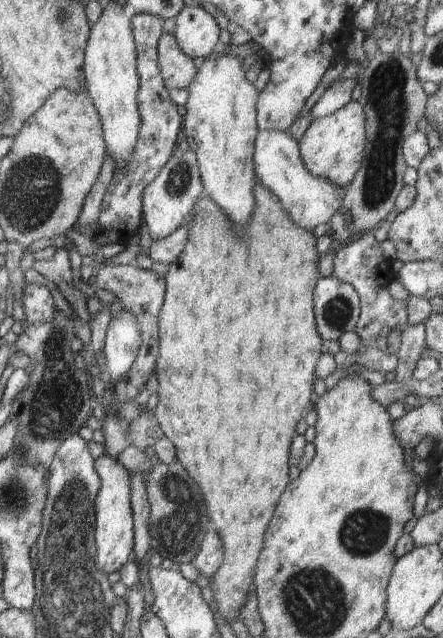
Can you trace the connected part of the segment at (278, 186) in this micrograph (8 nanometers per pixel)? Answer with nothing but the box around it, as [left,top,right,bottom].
[254,129,346,229]

